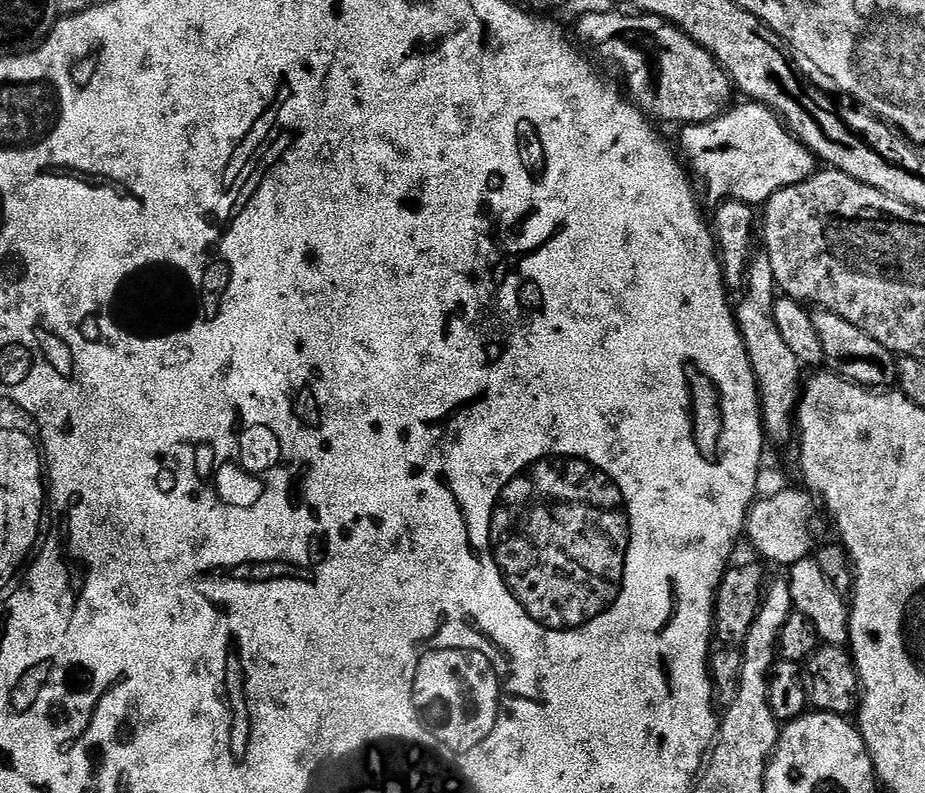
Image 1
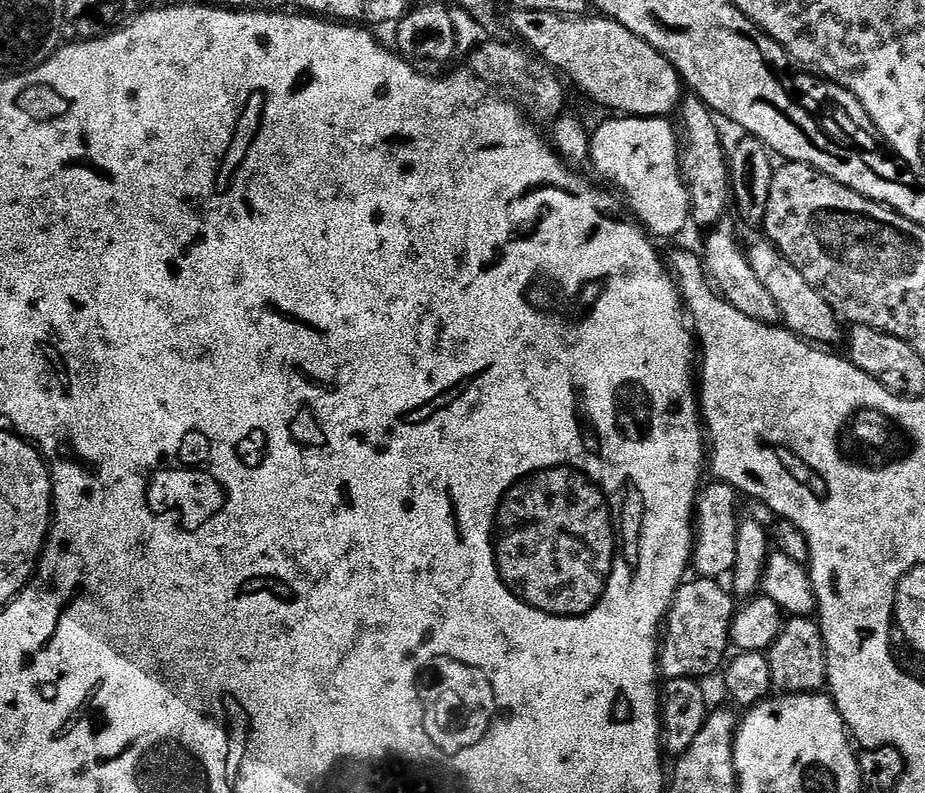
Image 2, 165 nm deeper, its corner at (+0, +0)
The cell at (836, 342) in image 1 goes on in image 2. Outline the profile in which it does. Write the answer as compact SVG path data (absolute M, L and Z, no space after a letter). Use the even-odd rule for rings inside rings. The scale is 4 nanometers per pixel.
M759 239L752 245L747 245L746 255L754 274L758 274L766 290L770 290L770 298L774 298L778 306L783 327L800 339L817 346L836 346L832 344L838 343L839 340L841 343L842 321L836 311L824 301L818 290L814 290L814 286L810 286L810 282L806 282L806 278L802 278L802 274L798 274L796 267L773 246L771 240Z

